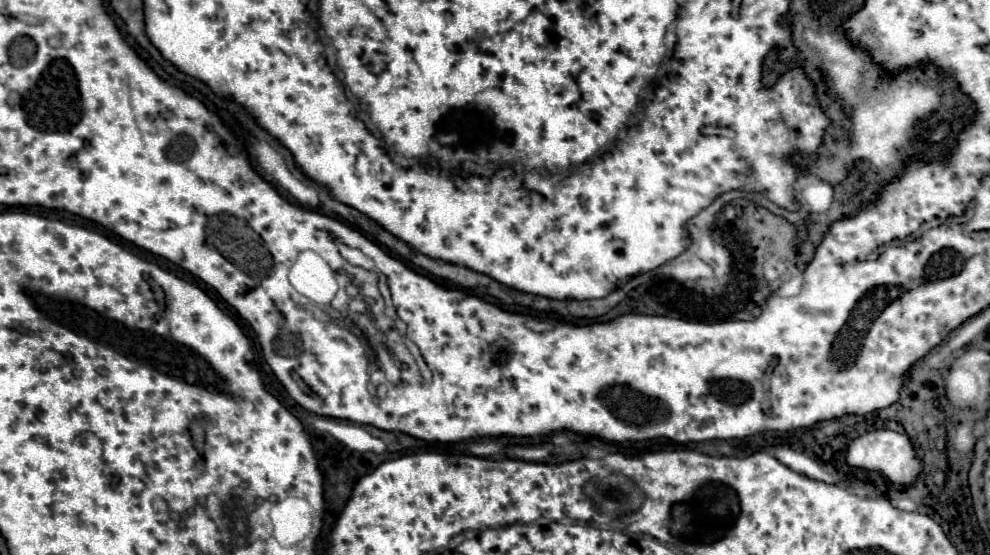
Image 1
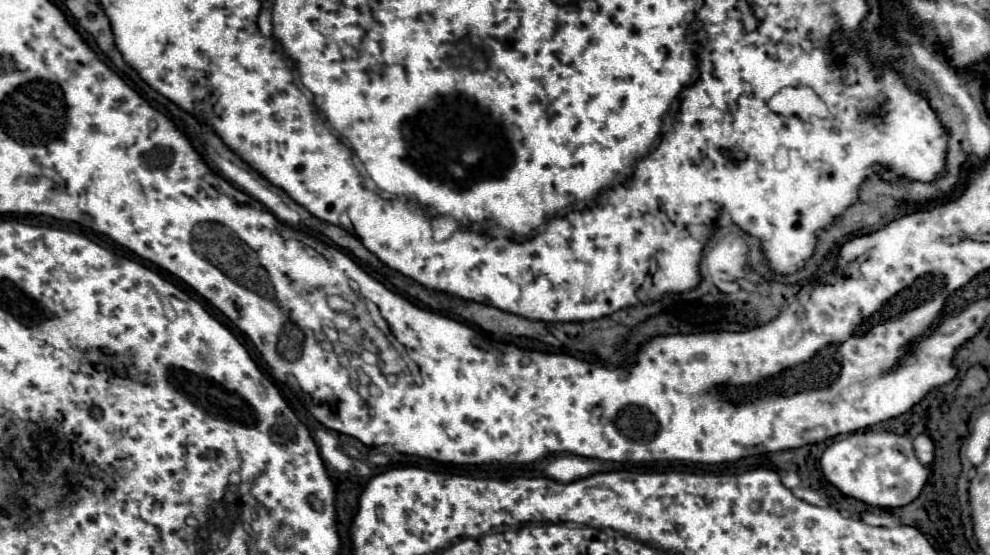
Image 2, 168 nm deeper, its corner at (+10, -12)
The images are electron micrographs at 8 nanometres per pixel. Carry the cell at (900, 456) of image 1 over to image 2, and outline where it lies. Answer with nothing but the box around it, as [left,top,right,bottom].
[820,430,934,508]

